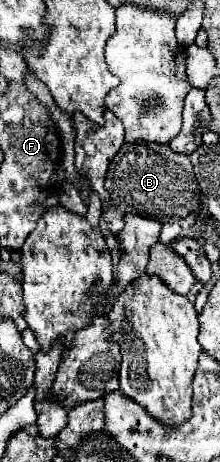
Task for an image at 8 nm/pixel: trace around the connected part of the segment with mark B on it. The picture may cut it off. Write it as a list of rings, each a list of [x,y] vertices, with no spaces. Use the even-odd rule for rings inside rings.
[[[125,142],[117,156],[111,160],[107,174],[105,174],[105,190],[109,192],[109,204],[103,206],[103,220],[107,228],[113,234],[119,234],[123,228],[123,216],[133,214],[133,216],[147,216],[149,220],[155,220],[159,224],[167,222],[179,222],[183,230],[189,230],[201,210],[203,210],[203,192],[195,180],[193,164],[187,154],[177,154],[173,152],[167,144],[157,144],[157,142]]]

